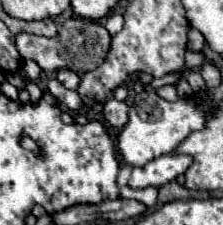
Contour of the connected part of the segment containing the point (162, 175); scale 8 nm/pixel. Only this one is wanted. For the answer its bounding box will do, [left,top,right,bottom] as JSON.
[128,155,192,189]

